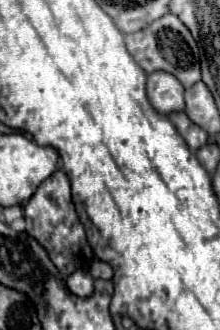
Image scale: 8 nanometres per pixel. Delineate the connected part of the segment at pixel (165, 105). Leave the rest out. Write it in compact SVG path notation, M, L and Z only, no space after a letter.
M155 71L155 75L147 77L147 97L155 111L161 115L185 111L183 93L183 85L165 71Z

